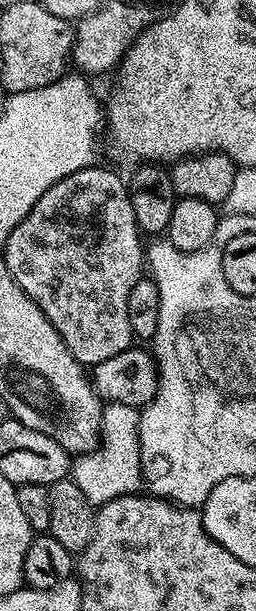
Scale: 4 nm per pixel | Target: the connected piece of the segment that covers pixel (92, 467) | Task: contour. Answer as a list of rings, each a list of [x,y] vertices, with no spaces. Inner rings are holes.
[[[110,402],[102,406],[99,449],[88,451],[86,455],[78,455],[71,463],[73,483],[83,489],[83,497],[87,497],[89,503],[100,505],[115,497],[138,494],[143,483],[139,453],[140,420],[140,410],[131,405]]]

